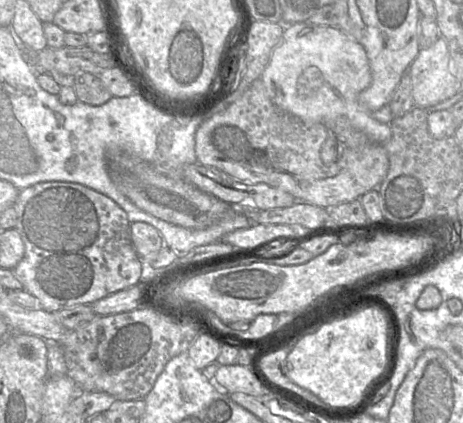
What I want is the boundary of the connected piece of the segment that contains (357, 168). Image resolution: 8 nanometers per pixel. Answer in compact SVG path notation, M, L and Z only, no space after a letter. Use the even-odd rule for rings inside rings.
M258 78L224 112L211 116L197 128L196 163L216 168L246 184L267 184L291 194L297 201L326 209L360 199L382 183L389 169L384 146L371 142L358 149L345 147L335 163L324 164L320 150L328 132L321 123L303 122L278 108Z

